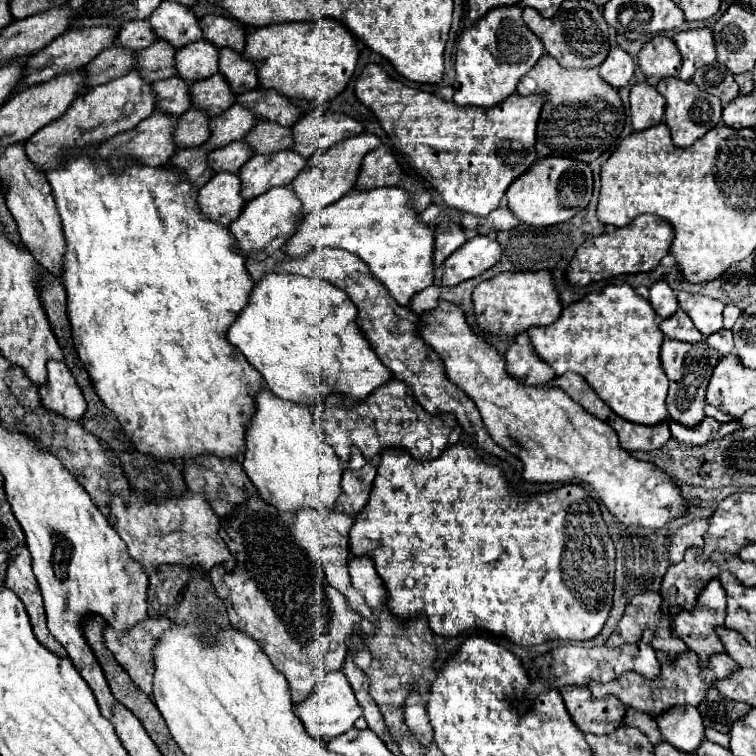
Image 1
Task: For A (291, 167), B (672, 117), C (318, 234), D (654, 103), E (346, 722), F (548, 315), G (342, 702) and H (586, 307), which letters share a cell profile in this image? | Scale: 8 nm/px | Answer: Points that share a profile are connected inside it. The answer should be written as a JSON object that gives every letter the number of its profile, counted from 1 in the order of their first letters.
{"A":1,"B":2,"C":3,"D":4,"E":5,"F":6,"G":5,"H":7}

